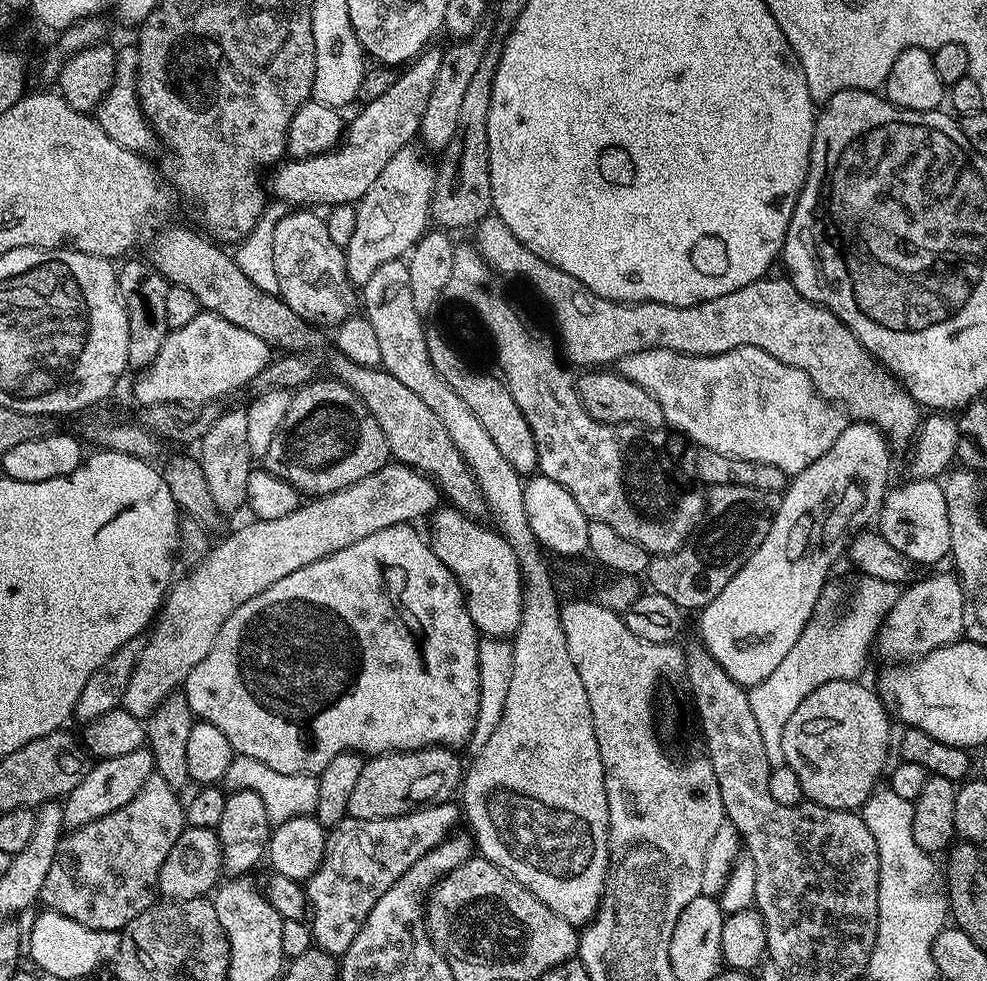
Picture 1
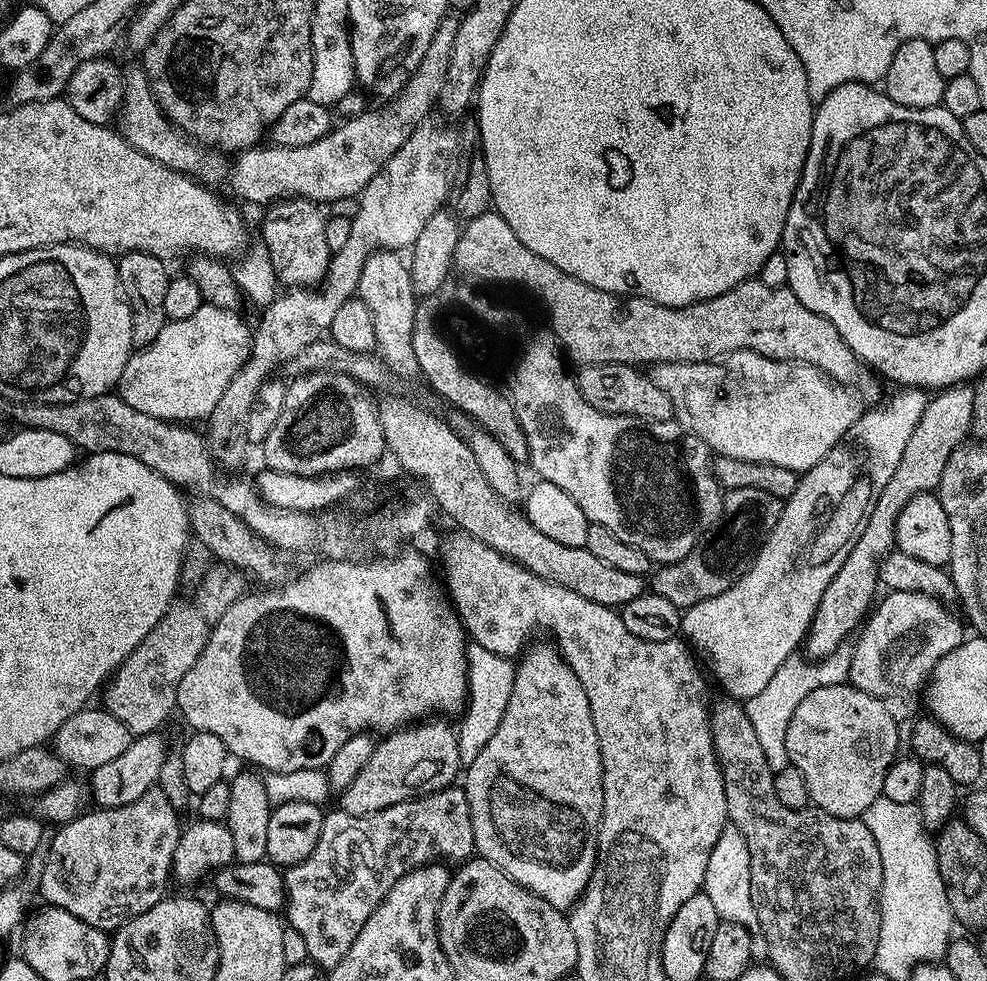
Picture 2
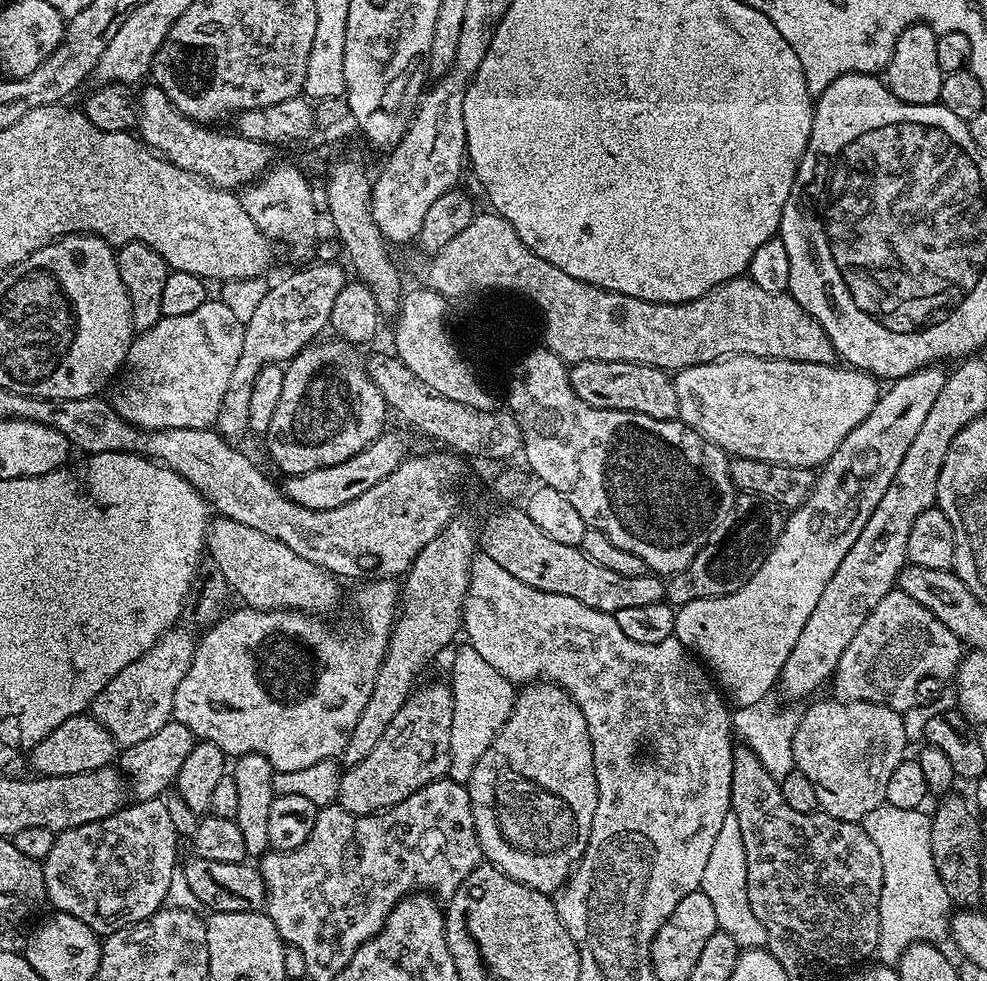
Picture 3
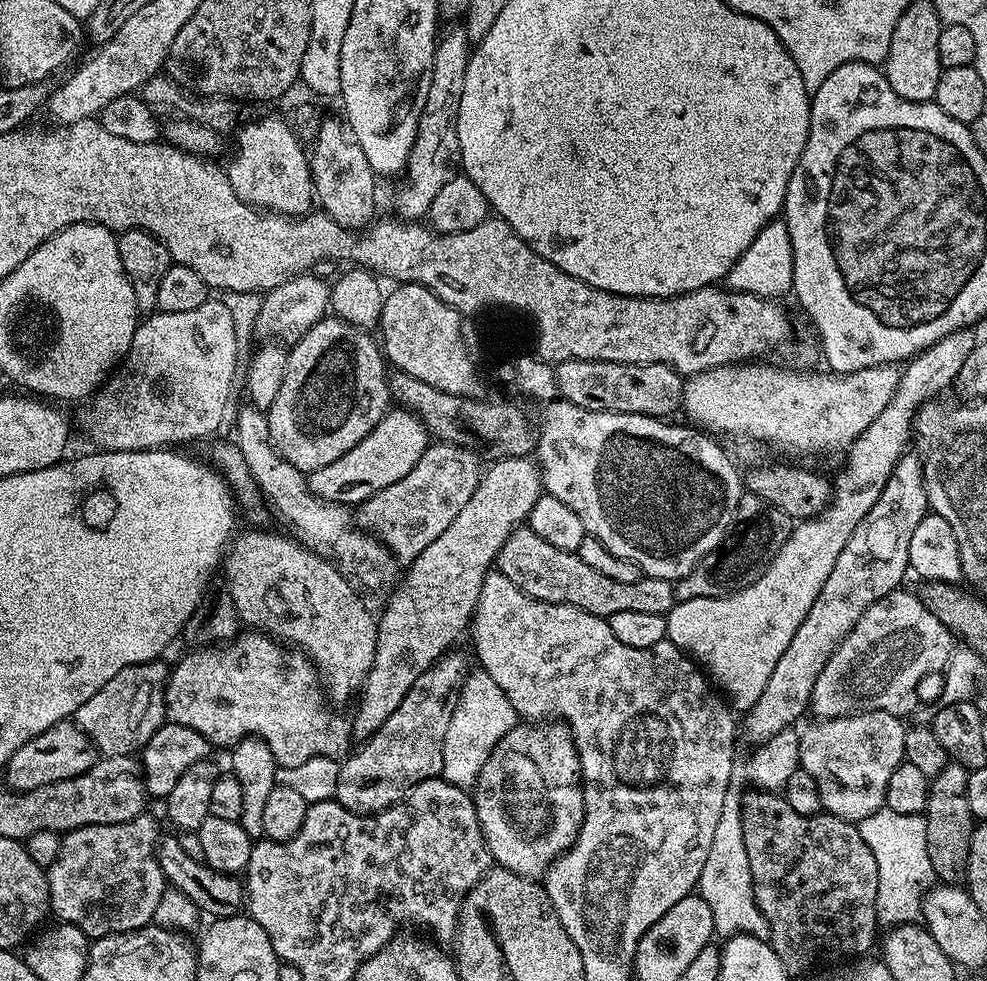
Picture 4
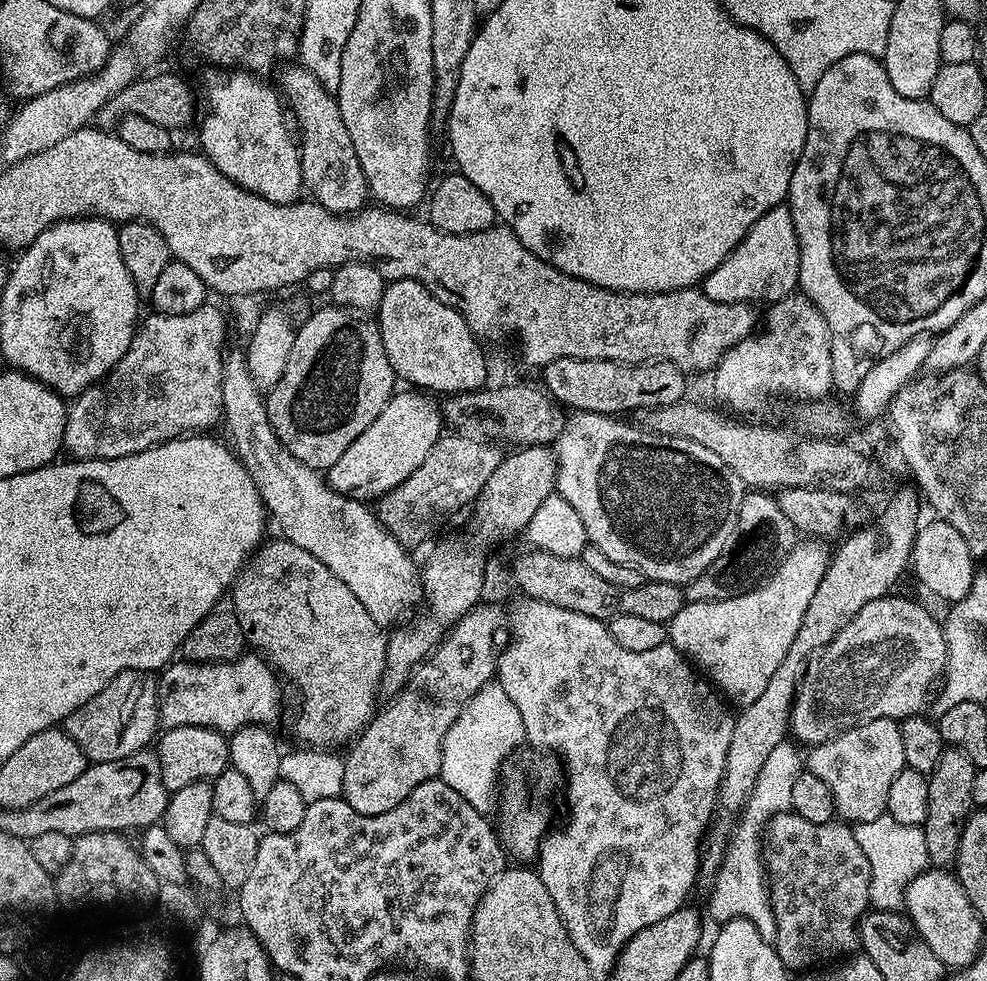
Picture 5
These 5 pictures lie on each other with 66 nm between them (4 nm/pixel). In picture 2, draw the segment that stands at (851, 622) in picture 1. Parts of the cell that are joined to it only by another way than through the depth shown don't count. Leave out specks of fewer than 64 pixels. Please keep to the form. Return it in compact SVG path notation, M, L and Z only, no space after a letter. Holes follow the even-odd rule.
M844 646L834 654L815 662L809 662L803 655L793 654L790 658L786 658L786 662L782 662L782 666L778 666L774 678L770 678L769 684L760 693L754 694L754 698L743 701L746 714L750 718L750 726L754 726L754 731L758 734L758 743L762 745L762 751L766 753L768 765L773 773L782 770L789 763L786 754L786 726L790 726L790 718L794 718L798 702L802 702L806 694L822 686L845 683L848 680L851 657L851 651Z

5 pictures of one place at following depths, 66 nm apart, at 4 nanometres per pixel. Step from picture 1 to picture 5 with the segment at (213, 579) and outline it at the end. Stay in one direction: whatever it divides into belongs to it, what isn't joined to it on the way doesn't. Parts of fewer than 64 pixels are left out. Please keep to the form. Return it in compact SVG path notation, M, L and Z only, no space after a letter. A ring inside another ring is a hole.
M126 670L113 678L101 692L94 694L94 698L90 698L90 702L86 702L86 706L82 706L74 714L70 714L62 727L65 732L70 734L70 738L74 738L74 742L78 742L78 746L82 746L82 750L87 754L91 763L118 762L118 758L126 758L134 755L135 752L143 752L153 743L160 724L159 693L158 680L153 673Z

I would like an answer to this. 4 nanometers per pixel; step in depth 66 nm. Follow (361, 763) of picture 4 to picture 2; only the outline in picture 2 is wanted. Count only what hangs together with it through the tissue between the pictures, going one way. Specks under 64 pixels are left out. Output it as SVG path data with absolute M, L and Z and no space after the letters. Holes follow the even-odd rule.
M440 720L434 721L433 724L428 723L420 722L415 726L405 726L397 731L387 733L377 743L374 755L370 757L370 762L366 762L366 766L362 766L358 778L354 778L354 782L350 782L350 786L346 786L346 790L339 793L339 807L343 812L351 816L369 816L378 810L398 806L398 802L415 800L417 796L429 796L431 792L453 787L455 780L452 779L456 775L457 779L462 772L460 751L456 741L457 729L453 725L451 728L450 725L443 724Z

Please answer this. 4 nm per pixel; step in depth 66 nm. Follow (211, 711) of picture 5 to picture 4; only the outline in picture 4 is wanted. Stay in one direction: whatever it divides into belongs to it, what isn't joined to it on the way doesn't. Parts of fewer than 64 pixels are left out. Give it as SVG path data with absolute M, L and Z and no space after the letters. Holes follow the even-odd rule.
M244 630L237 635L236 639L224 646L213 646L210 648L196 648L192 650L189 656L184 656L177 662L168 673L168 685L166 686L166 694L164 695L164 711L167 719L173 724L181 724L182 726L190 726L190 730L198 730L198 734L202 734L208 739L209 745L225 744L231 746L237 744L240 740L255 738L264 740L266 746L270 746L270 752L274 754L277 765L281 768L289 768L290 766L299 766L301 762L307 762L308 759L315 756L335 756L344 758L349 755L348 740L350 741L350 720L347 715L339 716L336 712L328 709L329 701L326 699L325 689L322 687L322 676L315 664L305 653L299 650L293 650L291 647L285 646L281 641L255 630Z

